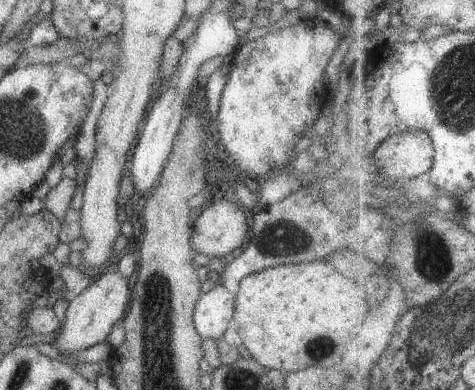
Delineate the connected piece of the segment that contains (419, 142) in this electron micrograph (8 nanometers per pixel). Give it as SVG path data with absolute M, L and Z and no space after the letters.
M405 131L390 136L375 153L383 174L410 180L425 177L434 161L434 142L425 131Z

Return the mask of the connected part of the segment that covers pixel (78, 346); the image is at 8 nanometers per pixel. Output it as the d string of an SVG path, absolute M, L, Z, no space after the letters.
M105 269L83 292L69 297L64 317L60 320L61 328L57 328L52 346L64 354L79 352L105 341L113 325L121 320L126 312L128 300L131 298L127 283L128 280L116 269Z

